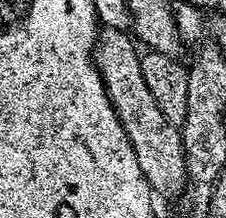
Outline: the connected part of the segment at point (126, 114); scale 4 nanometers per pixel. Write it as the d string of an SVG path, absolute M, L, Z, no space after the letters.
M110 26L98 29L97 41L93 43L93 63L115 108L115 116L119 116L119 124L123 124L123 132L127 132L131 148L135 148L139 168L149 189L160 197L162 194L165 198L180 199L185 193L186 184L181 132L169 123L167 116L163 116L159 104L155 104L155 96L151 96L151 91L147 89L147 80L143 80L141 54L134 39L126 31Z

